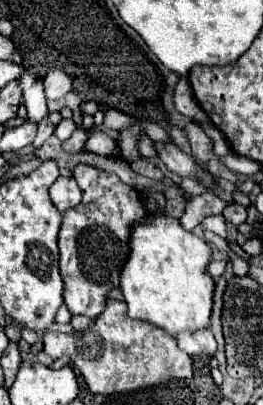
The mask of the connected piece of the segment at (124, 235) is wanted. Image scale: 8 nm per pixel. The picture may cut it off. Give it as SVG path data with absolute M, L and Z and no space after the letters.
M77 165L73 177L83 191L81 203L63 213L63 225L59 231L61 251L61 277L65 283L63 299L73 315L87 315L95 319L111 289L119 289L121 271L129 259L133 225L149 215L137 189L123 183L117 175L109 175L91 165Z

